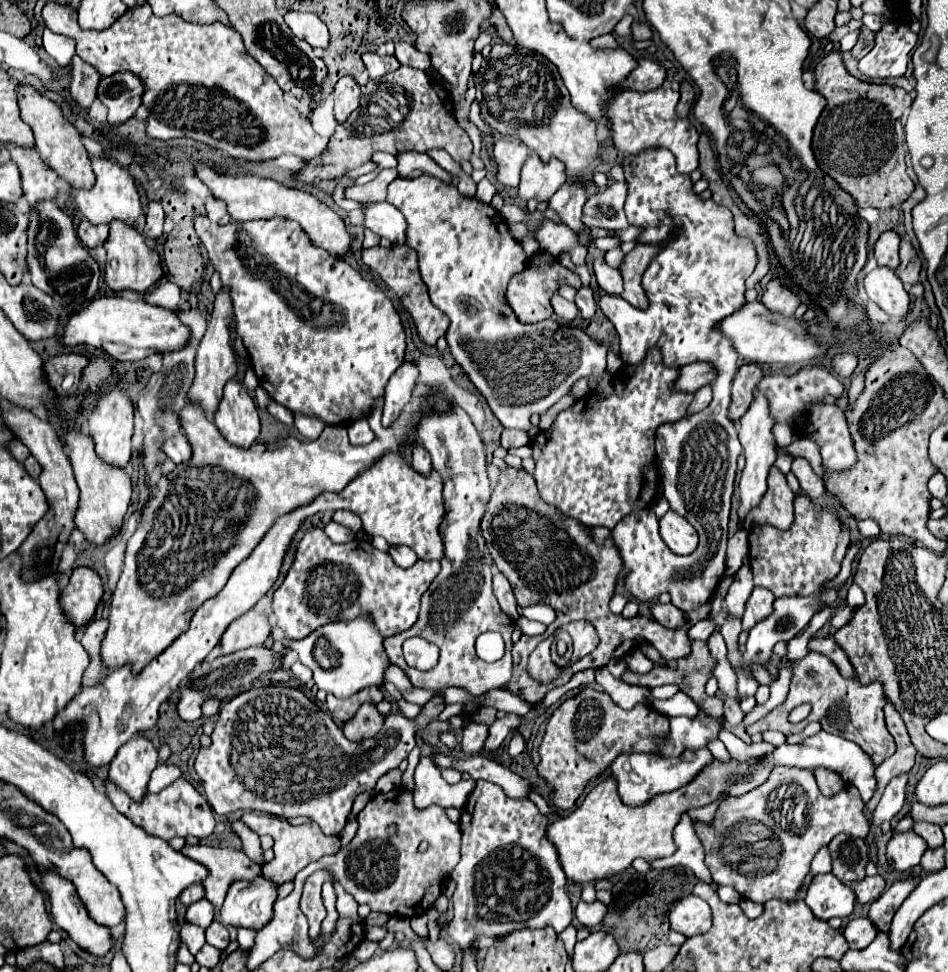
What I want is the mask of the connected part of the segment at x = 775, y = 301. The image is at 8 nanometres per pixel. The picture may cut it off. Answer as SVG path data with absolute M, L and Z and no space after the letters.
M771 279L767 283L761 301L769 309L775 309L777 313L783 313L783 315L793 315L795 309L801 305L801 299L789 287L785 287L781 279Z

